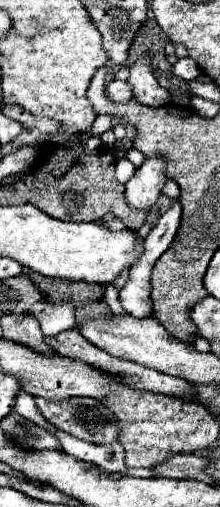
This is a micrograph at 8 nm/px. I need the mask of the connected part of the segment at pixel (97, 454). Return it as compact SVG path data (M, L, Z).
M54 429L54 435L58 437L60 445L64 451L68 451L70 455L96 463L98 467L104 467L106 471L114 471L114 473L128 473L134 477L150 477L152 471L148 469L132 469L132 467L124 467L124 451L120 443L112 443L112 445L92 445L86 441L80 441L68 433L62 433L58 429Z

